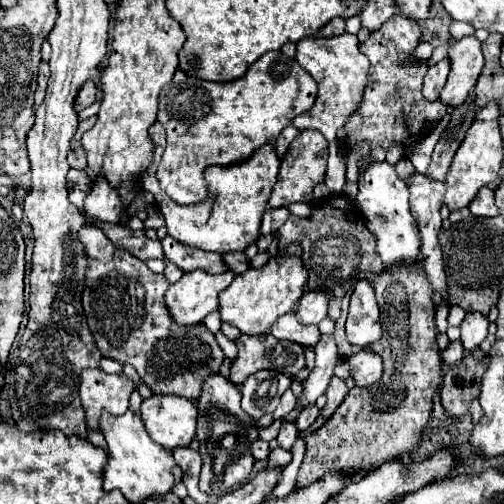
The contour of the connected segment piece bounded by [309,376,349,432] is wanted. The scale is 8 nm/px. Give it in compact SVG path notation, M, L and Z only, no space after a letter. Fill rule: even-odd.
M333 376L331 382L329 382L329 386L327 386L327 392L325 392L327 404L325 404L325 408L319 412L319 418L313 422L313 426L309 428L309 432L315 432L317 428L321 428L321 426L331 418L331 414L339 408L339 404L341 404L343 398L347 396L347 392L349 392L349 388L345 386L345 380Z

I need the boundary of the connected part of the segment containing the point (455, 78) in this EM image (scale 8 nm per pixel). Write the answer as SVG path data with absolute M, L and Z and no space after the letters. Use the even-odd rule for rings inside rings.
M475 36L461 38L449 46L449 60L451 72L441 90L439 100L451 108L461 106L469 92L473 90L481 68L483 68L483 54L481 42Z

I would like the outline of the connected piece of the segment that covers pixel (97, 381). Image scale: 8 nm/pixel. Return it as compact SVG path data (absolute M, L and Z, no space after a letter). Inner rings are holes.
M101 368L83 370L79 398L85 410L87 428L99 430L99 418L103 412L113 416L125 414L131 392L133 382L125 374L107 374Z

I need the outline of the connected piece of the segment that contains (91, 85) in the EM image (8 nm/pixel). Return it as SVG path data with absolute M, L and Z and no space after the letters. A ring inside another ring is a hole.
M91 80L91 82L87 82L85 86L83 86L83 90L79 92L79 98L77 98L77 110L83 110L83 108L89 108L95 100L97 100L97 92L99 92L99 88L97 88L97 84Z

